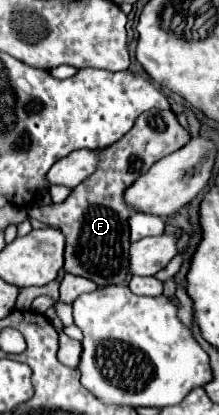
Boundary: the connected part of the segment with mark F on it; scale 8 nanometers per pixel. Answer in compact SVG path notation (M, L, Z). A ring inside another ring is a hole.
M149 110L143 112L137 120L135 126L115 144L111 144L109 148L103 150L99 168L87 178L83 180L73 192L71 196L61 202L61 204L51 204L51 206L43 206L43 204L29 204L27 212L31 218L47 224L47 226L57 226L67 240L67 248L65 248L65 270L69 274L75 276L83 276L93 280L97 286L111 286L111 284L125 284L127 274L129 274L129 216L137 210L133 210L133 206L129 206L125 202L125 190L139 178L139 174L145 174L159 158L183 148L187 142L191 140L189 132L179 124L177 116L171 110Z

